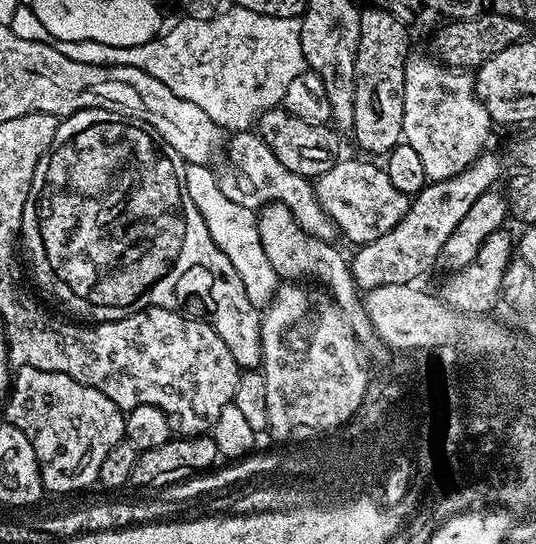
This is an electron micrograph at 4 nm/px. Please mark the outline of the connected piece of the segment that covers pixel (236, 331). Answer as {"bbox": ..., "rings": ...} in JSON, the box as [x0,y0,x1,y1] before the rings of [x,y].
{"bbox":[21,110,262,371],"rings":[[[81,110],[61,119],[56,128],[56,136],[52,140],[50,149],[46,155],[38,161],[38,167],[34,173],[34,179],[30,185],[27,203],[24,204],[24,216],[22,217],[21,241],[24,250],[30,253],[30,262],[34,265],[34,274],[44,289],[50,290],[54,298],[59,298],[74,314],[87,314],[87,319],[94,322],[111,322],[127,318],[141,310],[147,310],[150,306],[159,306],[165,310],[177,310],[189,317],[200,318],[210,325],[228,344],[228,352],[236,360],[236,364],[243,371],[257,371],[262,364],[262,345],[260,344],[260,328],[262,327],[262,310],[248,300],[248,292],[244,292],[244,283],[232,268],[232,260],[217,247],[216,241],[209,235],[208,226],[204,217],[197,211],[196,204],[189,198],[188,188],[185,187],[183,178],[183,166],[181,156],[156,132],[156,128],[145,126],[140,120],[128,118],[124,114],[117,114],[111,110]]]}

